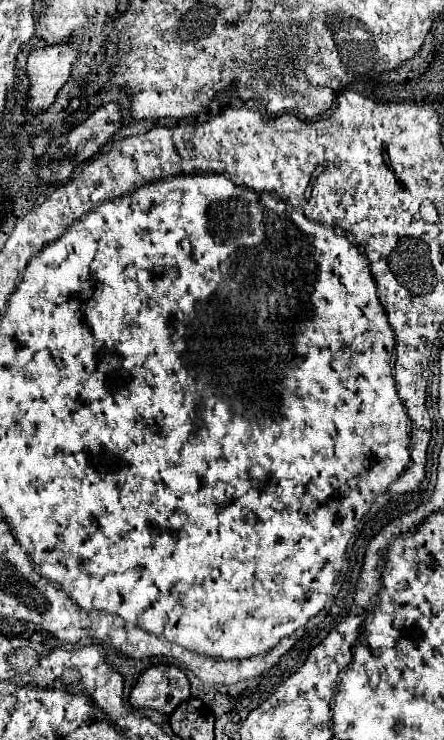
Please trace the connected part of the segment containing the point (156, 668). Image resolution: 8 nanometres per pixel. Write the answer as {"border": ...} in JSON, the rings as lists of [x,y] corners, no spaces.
{"border":[[[153,665],[145,669],[129,695],[133,707],[147,707],[165,715],[171,715],[187,699],[189,681],[175,665]]]}

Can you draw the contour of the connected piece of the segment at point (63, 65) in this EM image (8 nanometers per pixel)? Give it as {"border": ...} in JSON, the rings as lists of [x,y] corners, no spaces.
{"border":[[[61,43],[61,45],[47,45],[43,49],[31,49],[27,57],[27,75],[29,75],[29,89],[27,89],[27,111],[31,115],[37,115],[41,111],[47,111],[47,107],[55,101],[57,91],[63,87],[63,83],[71,75],[71,65],[75,63],[77,49],[75,43]]]}

